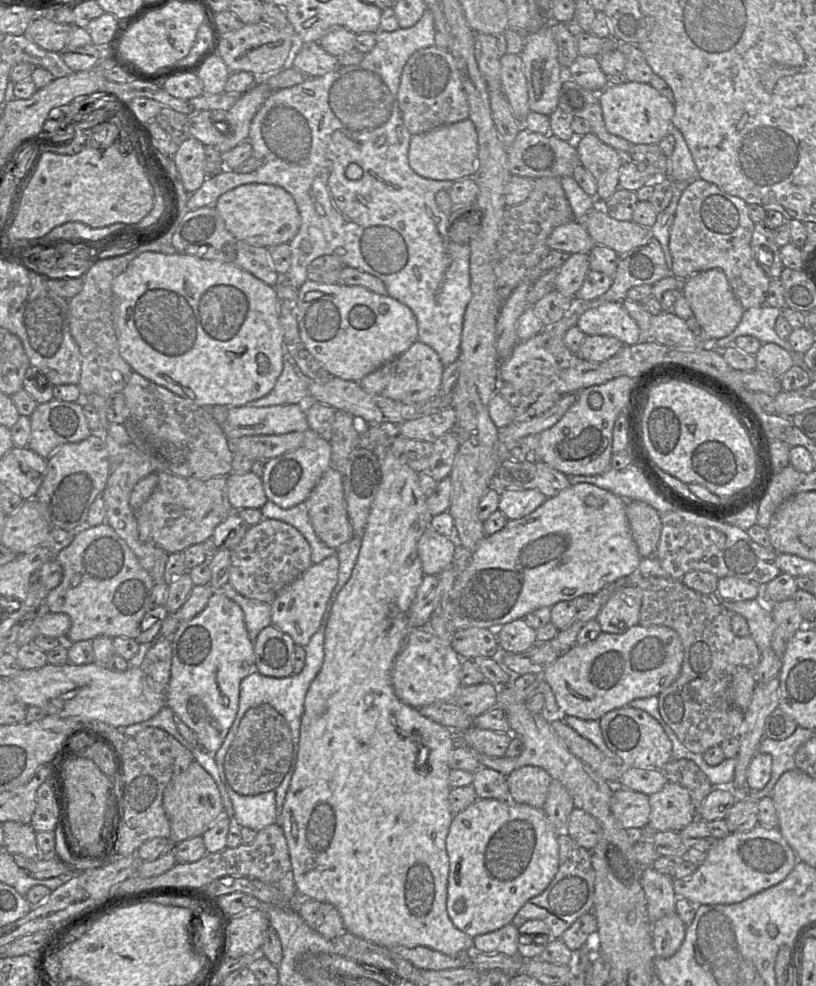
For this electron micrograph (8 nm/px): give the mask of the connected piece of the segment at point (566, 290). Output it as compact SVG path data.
M575 253L569 255L559 268L554 290L565 297L573 298L581 288L589 270L589 254Z

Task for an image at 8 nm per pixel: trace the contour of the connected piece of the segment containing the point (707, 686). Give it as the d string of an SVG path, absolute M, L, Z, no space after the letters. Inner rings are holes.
M639 566L636 569L636 571L626 577L629 578L629 584L627 585L636 585L638 586L642 591L642 606L640 610L640 620L639 625L642 626L654 626L654 625L662 625L667 626L675 630L682 642L683 646L683 661L680 673L678 677L675 679L675 681L666 689L664 689L659 695L659 712L665 721L665 723L673 730L673 732L676 734L680 742L691 752L703 754L707 749L720 745L724 740L730 739L730 738L738 738L739 741L739 752L736 756L737 763L734 770L734 777L732 780L731 785L729 786L730 791L736 796L736 801L740 797L747 797L748 795L748 785L747 785L747 768L749 766L750 761L752 758L758 753L759 745L761 743L761 740L765 737L764 736L764 725L767 717L778 707L779 705L779 676L772 678L770 681L766 683L756 683L756 686L753 691L752 699L750 702L750 705L746 709L746 711L743 713L742 710L737 708L733 702L731 701L731 691L730 691L730 684L732 681L732 677L737 671L738 667L747 667L750 670L755 670L756 667L759 664L760 660L760 650L758 649L757 644L752 639L751 636L745 636L745 637L738 637L736 636L732 629L730 624L731 619L731 613L721 604L719 596L717 594L713 595L704 595L701 594L689 587L687 587L681 579L673 579L673 578L663 578L663 577L642 577L642 575L639 572Z

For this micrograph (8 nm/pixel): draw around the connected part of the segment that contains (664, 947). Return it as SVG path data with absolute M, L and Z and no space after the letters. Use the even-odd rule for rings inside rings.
M676 912L654 922L652 942L656 957L672 957L681 947L686 935L686 927Z

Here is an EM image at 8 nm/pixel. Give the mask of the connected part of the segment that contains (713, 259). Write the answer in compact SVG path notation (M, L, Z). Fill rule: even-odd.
M702 178L695 180L682 193L670 229L671 274L684 281L695 273L719 268L744 310L765 305L770 278L753 256L751 238L754 226L744 200Z

